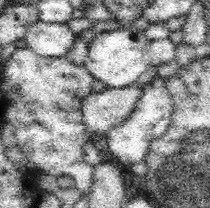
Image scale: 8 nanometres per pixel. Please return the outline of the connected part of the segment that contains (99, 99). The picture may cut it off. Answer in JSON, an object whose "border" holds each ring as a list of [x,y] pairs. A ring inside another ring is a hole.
{"border":[[[138,83],[116,89],[96,87],[80,104],[87,131],[104,136],[113,125],[120,125],[130,117],[142,95],[144,85]]]}

